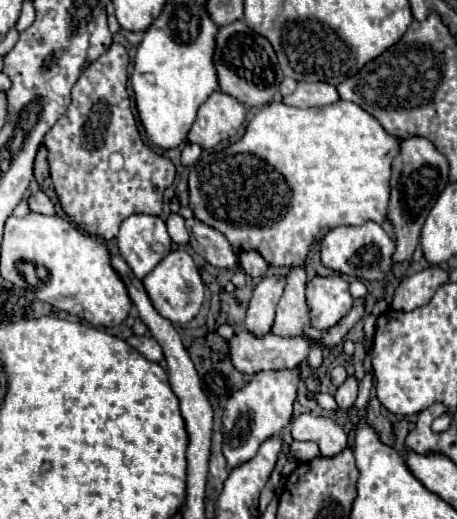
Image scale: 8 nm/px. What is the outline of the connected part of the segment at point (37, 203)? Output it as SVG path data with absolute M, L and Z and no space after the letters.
M41 189L29 193L27 201L29 201L29 209L35 211L35 213L43 213L43 215L53 215L55 213L55 205L51 203L51 199Z

